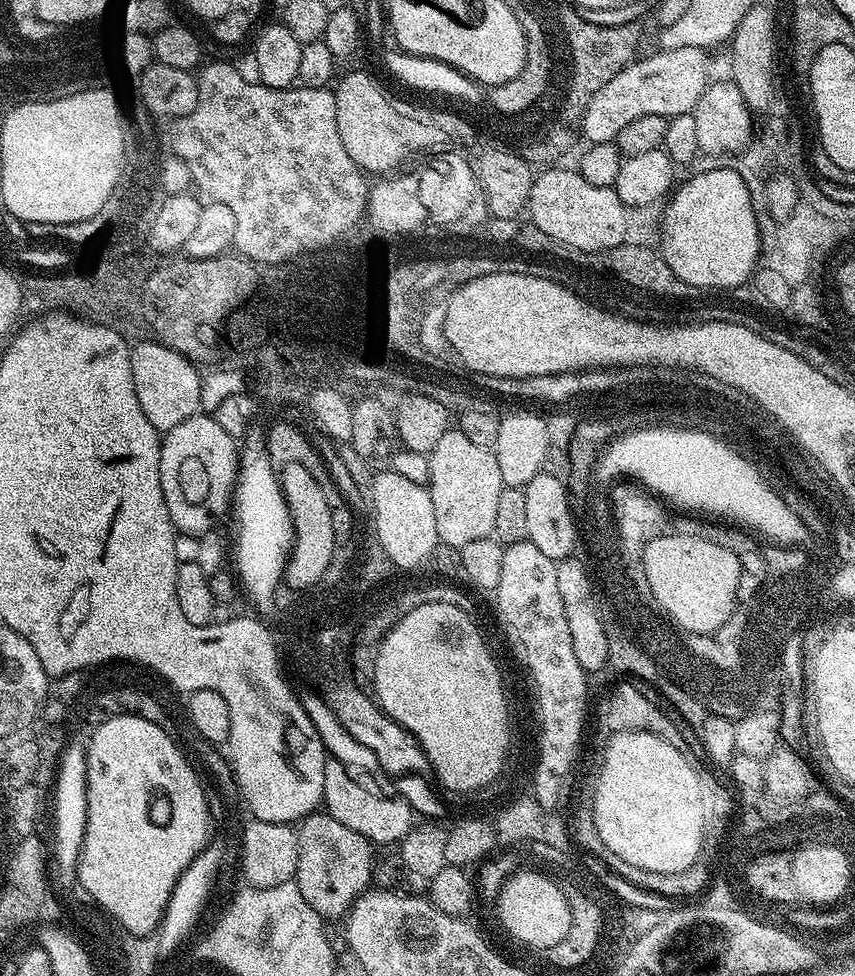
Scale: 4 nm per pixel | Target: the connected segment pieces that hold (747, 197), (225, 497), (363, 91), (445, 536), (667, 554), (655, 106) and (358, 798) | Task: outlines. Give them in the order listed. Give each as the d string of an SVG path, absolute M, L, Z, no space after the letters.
M715 166L712 170L692 174L679 188L680 185L662 208L659 247L666 266L670 266L678 279L694 287L727 290L726 288L736 288L739 284L747 285L753 279L753 273L757 271L761 259L760 234L756 221L758 208L754 202L752 205L753 189L749 181L731 166Z
M197 414L190 418L186 418L184 422L177 422L174 427L167 429L163 433L160 442L160 481L162 482L162 494L166 498L166 510L170 510L170 518L175 526L177 533L187 534L189 536L199 536L202 532L211 532L217 527L216 524L224 515L229 515L230 505L234 500L234 485L236 483L236 470L238 467L238 444L233 436L226 434L226 430L222 430L222 426L218 426L215 415Z
M348 72L342 76L334 84L338 134L342 137L342 146L346 146L346 154L354 158L360 169L368 174L388 174L393 171L391 168L398 167L415 152L432 152L428 144L432 144L440 132L432 132L432 128L424 128L424 124L416 124L416 120L404 120L393 104L388 104L389 93L370 73Z
M449 430L438 438L438 446L427 457L430 478L426 487L434 506L434 522L441 544L460 549L468 542L489 539L496 530L494 513L498 510L498 498L506 487L495 451L470 442L458 430Z
M666 536L656 538L650 542L644 550L643 557L649 578L650 590L653 592L654 598L659 598L661 604L663 604L665 608L668 608L669 613L676 616L679 623L685 624L686 630L694 630L697 631L699 635L706 635L708 633L716 632L722 626L722 622L730 618L730 606L728 603L733 596L731 588L734 586L734 576L738 572L738 558L730 549L715 545L712 542L704 541L700 537Z
M683 48L682 50L667 51L666 54L654 54L653 56L640 56L633 60L630 66L621 69L602 86L590 99L586 108L582 136L588 144L610 144L616 141L618 133L624 129L629 122L643 118L645 114L658 114L669 118L678 114L686 114L696 107L698 98L706 91L710 83L708 77L708 56L709 53L703 48Z
M331 758L326 759L326 774L324 775L324 799L323 807L328 815L338 818L342 826L350 826L362 838L371 840L373 845L392 844L404 839L407 832L414 827L414 811L407 801L397 798L395 795L379 796L371 792L366 783L352 777L344 768L342 762Z

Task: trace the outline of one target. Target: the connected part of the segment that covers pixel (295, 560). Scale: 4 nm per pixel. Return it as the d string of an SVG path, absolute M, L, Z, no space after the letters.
M290 462L279 469L278 479L286 506L292 519L292 554L284 568L283 583L289 589L300 590L300 584L313 584L316 576L324 573L324 564L335 550L333 520L330 519L329 504L326 502L326 488L321 477L310 474L298 462Z

